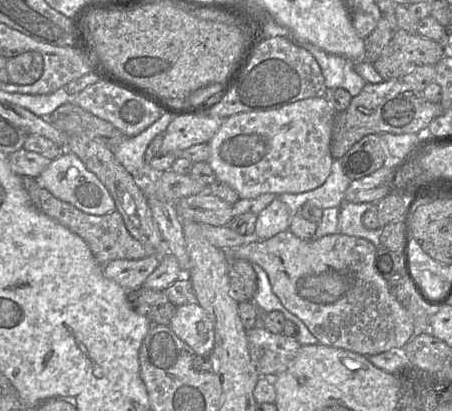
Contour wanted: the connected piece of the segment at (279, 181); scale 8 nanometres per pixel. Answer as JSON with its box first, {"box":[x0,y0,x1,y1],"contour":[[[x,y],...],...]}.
{"box":[208,97,336,199],"contour":[[[312,97],[278,109],[243,112],[224,119],[210,140],[208,163],[216,179],[236,190],[240,198],[254,199],[266,193],[303,193],[321,186],[328,178],[333,157],[330,153],[333,120],[336,112],[324,97]]]}

